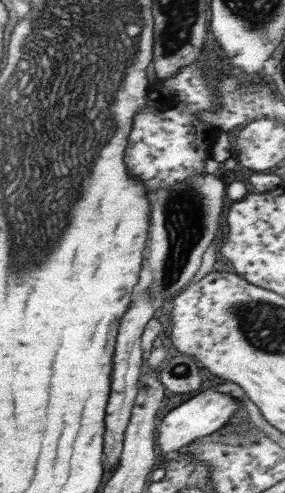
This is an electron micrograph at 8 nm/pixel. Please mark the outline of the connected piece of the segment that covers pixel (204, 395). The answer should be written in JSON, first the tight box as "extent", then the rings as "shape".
{"extent":[158,387,243,456],"shape":[[[211,387],[191,397],[178,407],[171,408],[158,425],[158,444],[162,456],[176,455],[181,447],[185,447],[197,441],[197,439],[202,439],[225,427],[227,420],[233,418],[235,412],[239,410],[239,406],[243,404],[242,400],[231,396],[231,394],[219,392],[215,387]]]}

